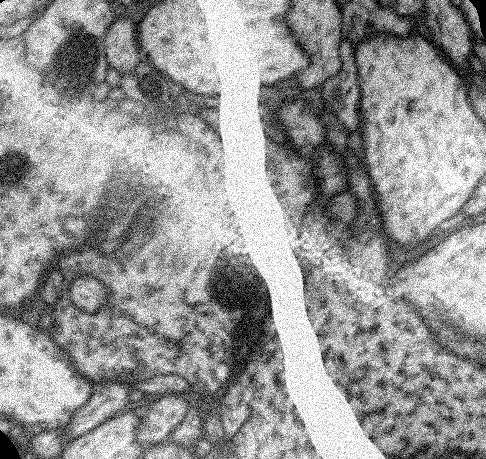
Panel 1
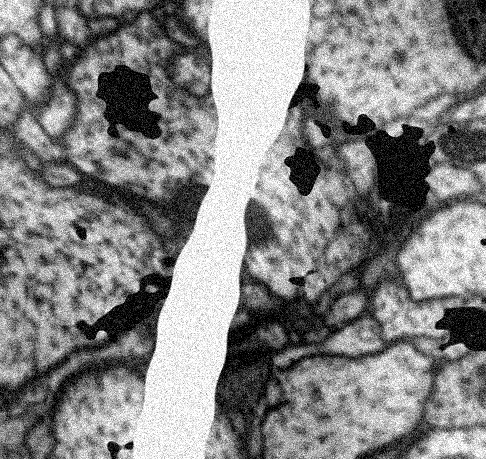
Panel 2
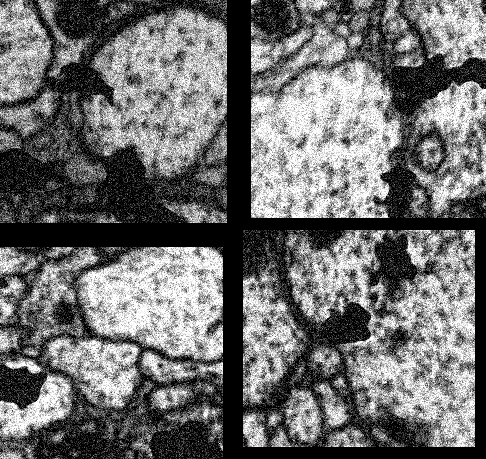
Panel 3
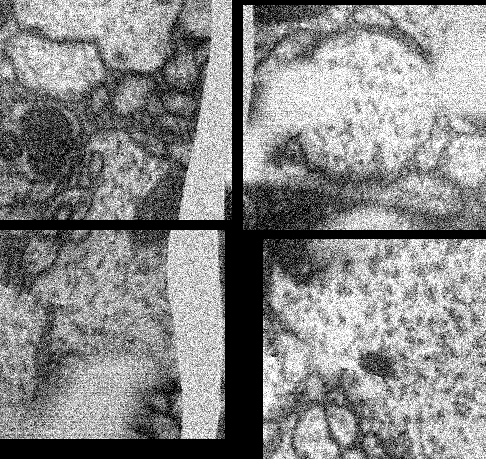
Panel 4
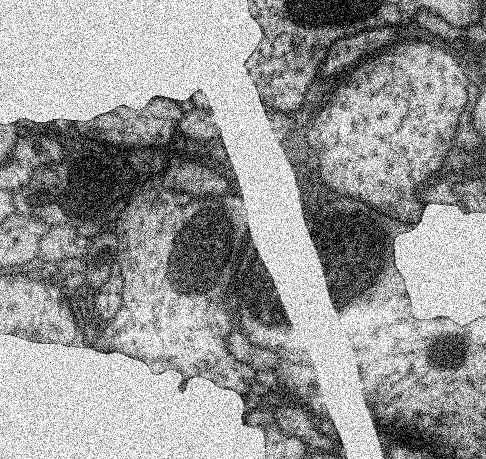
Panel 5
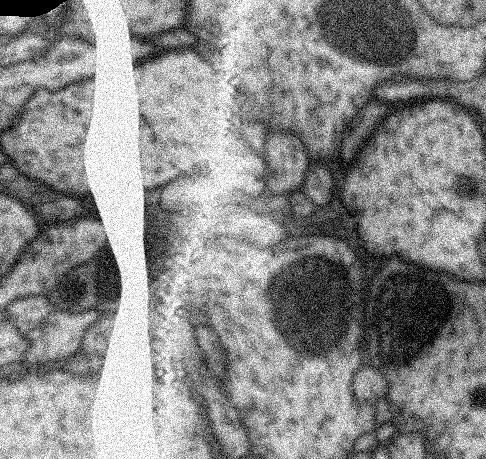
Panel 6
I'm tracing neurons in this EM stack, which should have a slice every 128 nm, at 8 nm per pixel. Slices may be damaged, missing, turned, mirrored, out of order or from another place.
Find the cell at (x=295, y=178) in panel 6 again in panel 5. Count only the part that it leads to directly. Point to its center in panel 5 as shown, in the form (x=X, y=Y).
(x=199, y=125)

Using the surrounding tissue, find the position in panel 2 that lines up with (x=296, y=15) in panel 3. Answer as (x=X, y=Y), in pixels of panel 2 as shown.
(x=442, y=156)

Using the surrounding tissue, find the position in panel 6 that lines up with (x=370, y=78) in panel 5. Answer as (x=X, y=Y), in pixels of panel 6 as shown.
(x=395, y=125)

